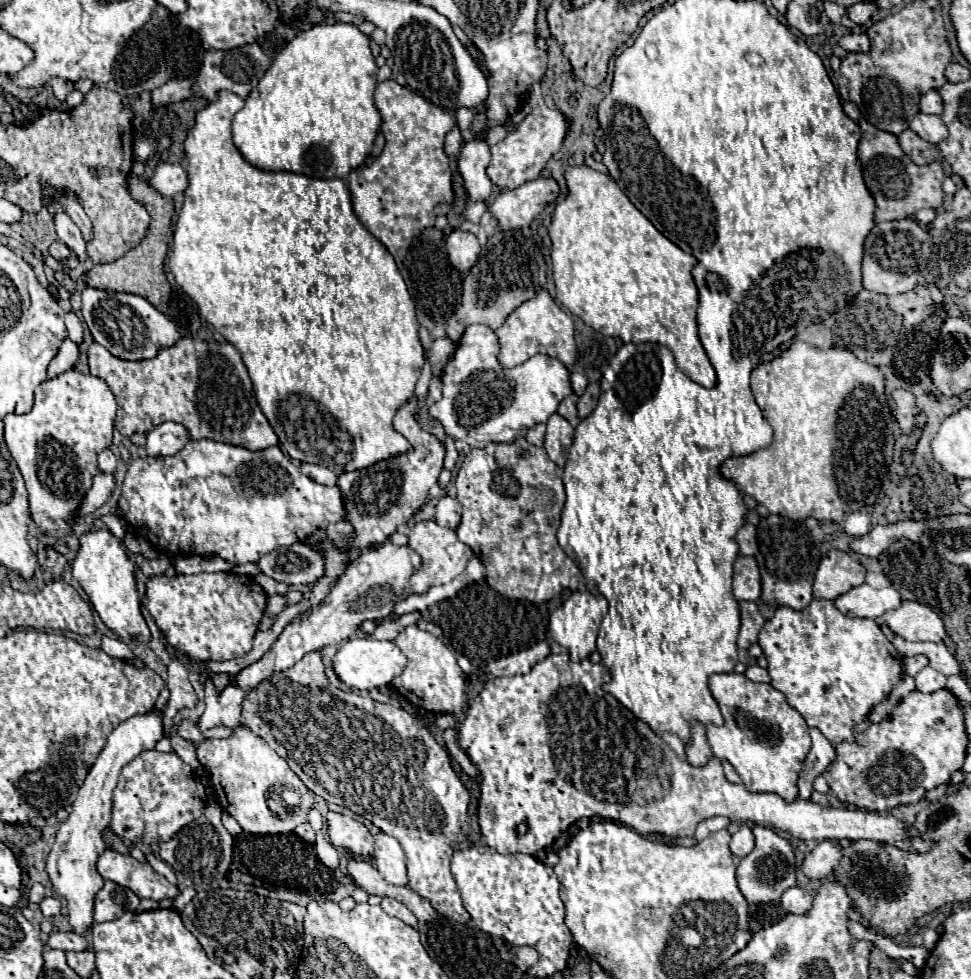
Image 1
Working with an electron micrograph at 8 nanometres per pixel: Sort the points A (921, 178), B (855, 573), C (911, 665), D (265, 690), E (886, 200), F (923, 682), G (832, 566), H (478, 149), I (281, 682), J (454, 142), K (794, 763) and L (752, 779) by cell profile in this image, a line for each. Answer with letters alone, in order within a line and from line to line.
A E
B G
C
D I
F
H
J
K L

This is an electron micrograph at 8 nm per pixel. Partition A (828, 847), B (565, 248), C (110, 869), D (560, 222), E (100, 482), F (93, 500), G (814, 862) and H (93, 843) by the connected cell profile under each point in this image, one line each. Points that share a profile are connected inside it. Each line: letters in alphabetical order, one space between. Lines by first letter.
A G
B D
C
E F
H

